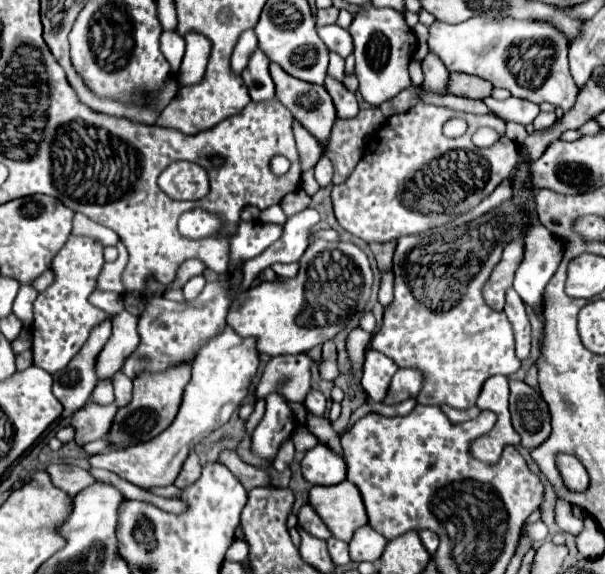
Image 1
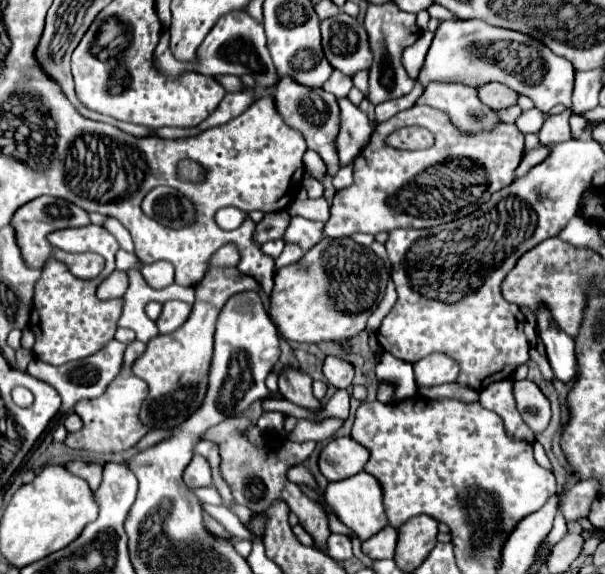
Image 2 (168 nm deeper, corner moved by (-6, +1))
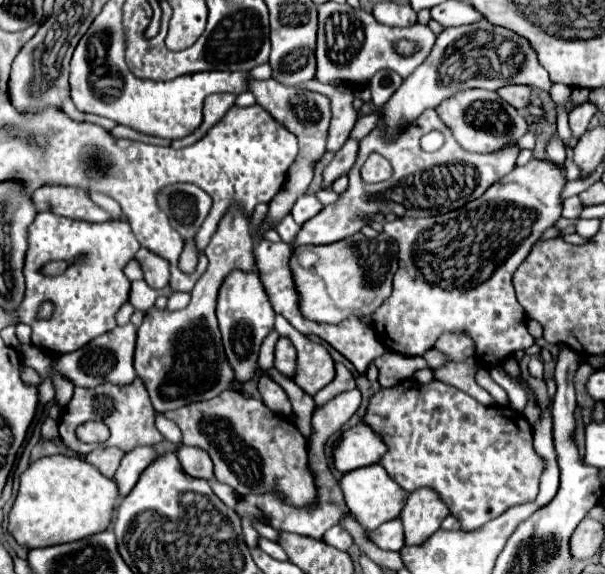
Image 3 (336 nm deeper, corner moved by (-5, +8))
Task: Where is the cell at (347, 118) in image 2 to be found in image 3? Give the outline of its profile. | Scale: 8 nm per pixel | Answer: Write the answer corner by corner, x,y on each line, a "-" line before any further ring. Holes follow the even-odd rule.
347,140
345,146
335,154
331,164
325,166
325,170
323,170
323,188
325,190
331,188
331,184
337,180
337,176
349,174
349,170
355,164
355,158
357,158
357,148
359,148
359,142

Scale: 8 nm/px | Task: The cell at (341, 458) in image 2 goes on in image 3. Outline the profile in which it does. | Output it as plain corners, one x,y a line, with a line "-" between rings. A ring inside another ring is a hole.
359,422
357,426
343,432
339,444
333,450
335,466
341,472
351,472
363,466
377,464
387,452
387,446
383,444
383,438
371,430
365,422

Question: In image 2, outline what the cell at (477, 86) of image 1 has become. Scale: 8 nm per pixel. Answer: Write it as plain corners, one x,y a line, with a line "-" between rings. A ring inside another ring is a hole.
488,83
484,87
478,87
476,91
480,95
480,101
484,101
484,105
488,105
492,109
510,107
518,99
518,93
508,89
508,87
504,87
502,83

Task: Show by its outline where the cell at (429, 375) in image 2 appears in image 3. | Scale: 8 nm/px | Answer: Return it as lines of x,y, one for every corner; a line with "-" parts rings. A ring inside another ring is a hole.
445,332
443,336
439,336
435,348
445,352
449,360
455,362
467,360
475,354
475,344
471,344
471,336
467,336
467,332

